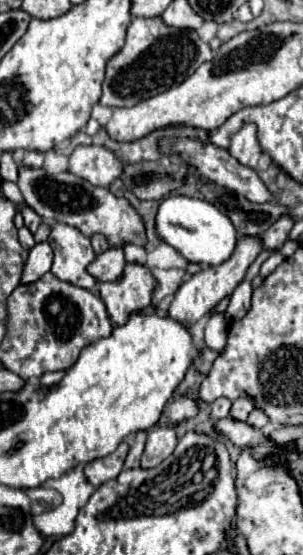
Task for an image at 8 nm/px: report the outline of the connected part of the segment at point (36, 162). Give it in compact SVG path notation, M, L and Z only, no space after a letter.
M37 150L25 152L25 156L23 156L23 164L31 166L31 168L41 168L43 160L45 160L45 152L37 152Z

